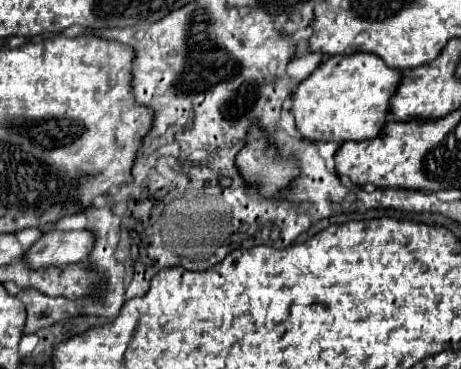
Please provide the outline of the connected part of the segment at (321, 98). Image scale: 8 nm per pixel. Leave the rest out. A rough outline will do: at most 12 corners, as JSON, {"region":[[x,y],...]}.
{"region":[[337,55],[293,91],[303,139],[379,135],[401,73]]}

